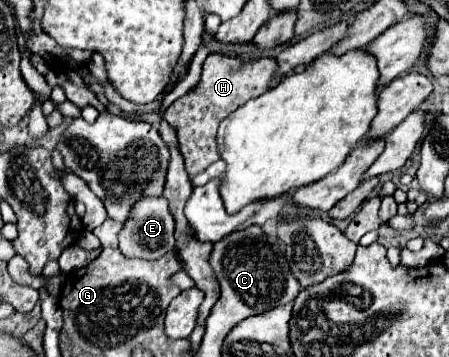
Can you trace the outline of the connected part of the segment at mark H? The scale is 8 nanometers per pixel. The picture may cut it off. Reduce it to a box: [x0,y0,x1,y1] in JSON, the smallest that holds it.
[167,54,277,176]

